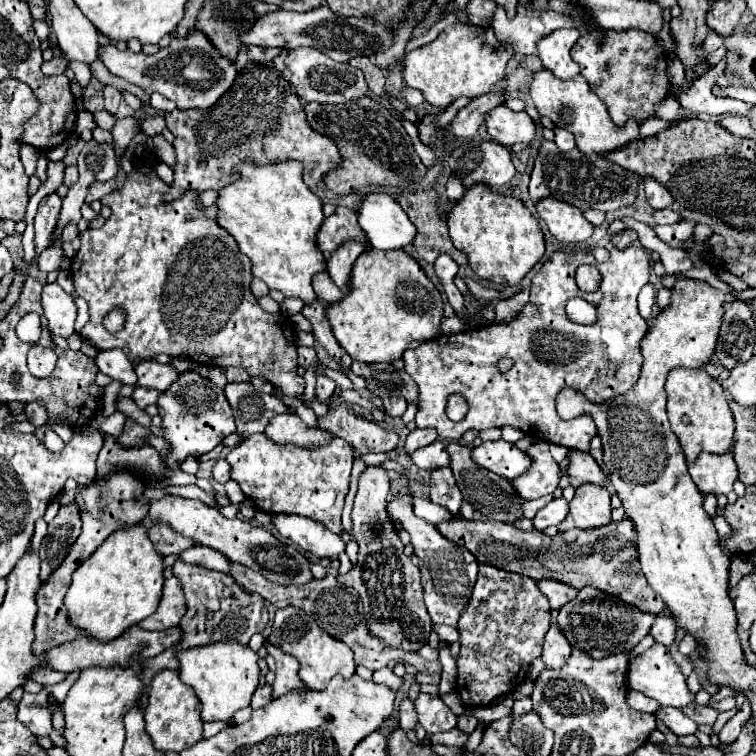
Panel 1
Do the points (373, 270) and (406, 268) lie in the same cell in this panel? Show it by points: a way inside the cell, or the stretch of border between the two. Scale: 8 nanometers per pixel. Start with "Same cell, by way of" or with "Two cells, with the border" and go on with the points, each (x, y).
Same cell, by way of (389, 277)

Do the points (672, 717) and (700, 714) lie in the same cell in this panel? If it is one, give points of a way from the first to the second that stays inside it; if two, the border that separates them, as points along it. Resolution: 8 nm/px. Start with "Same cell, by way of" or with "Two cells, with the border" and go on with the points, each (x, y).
Two cells, with the border (683, 709), (684, 714), (688, 716), (688, 718), (694, 720), (694, 722), (696, 722), (696, 724), (698, 725)

